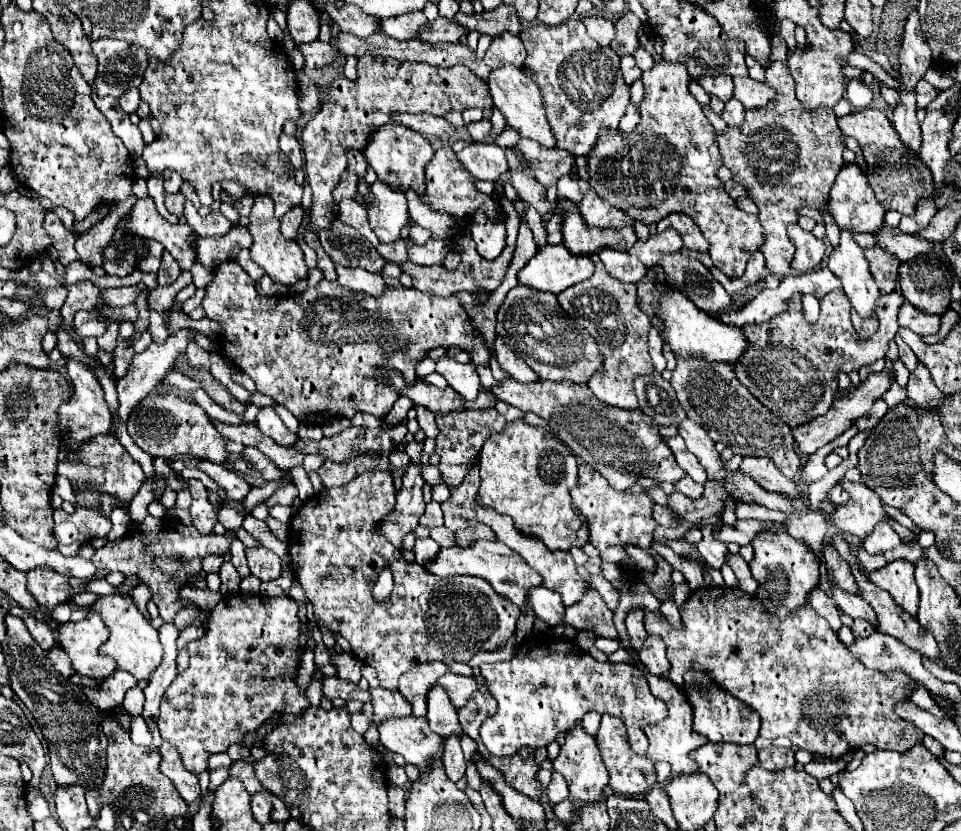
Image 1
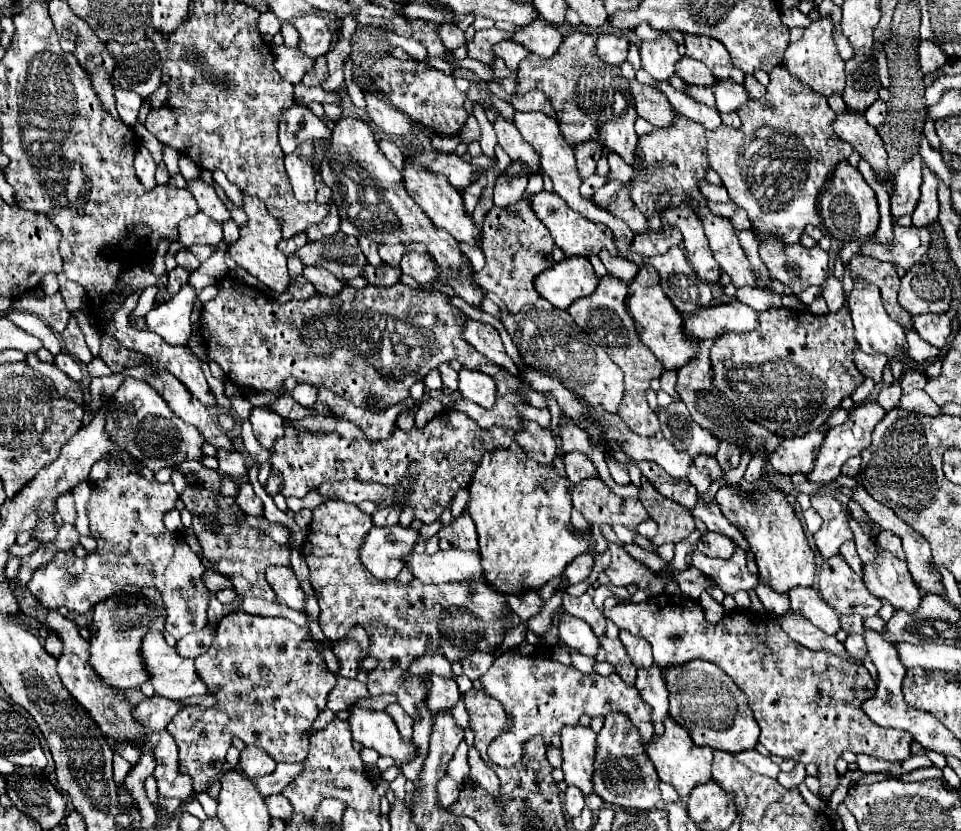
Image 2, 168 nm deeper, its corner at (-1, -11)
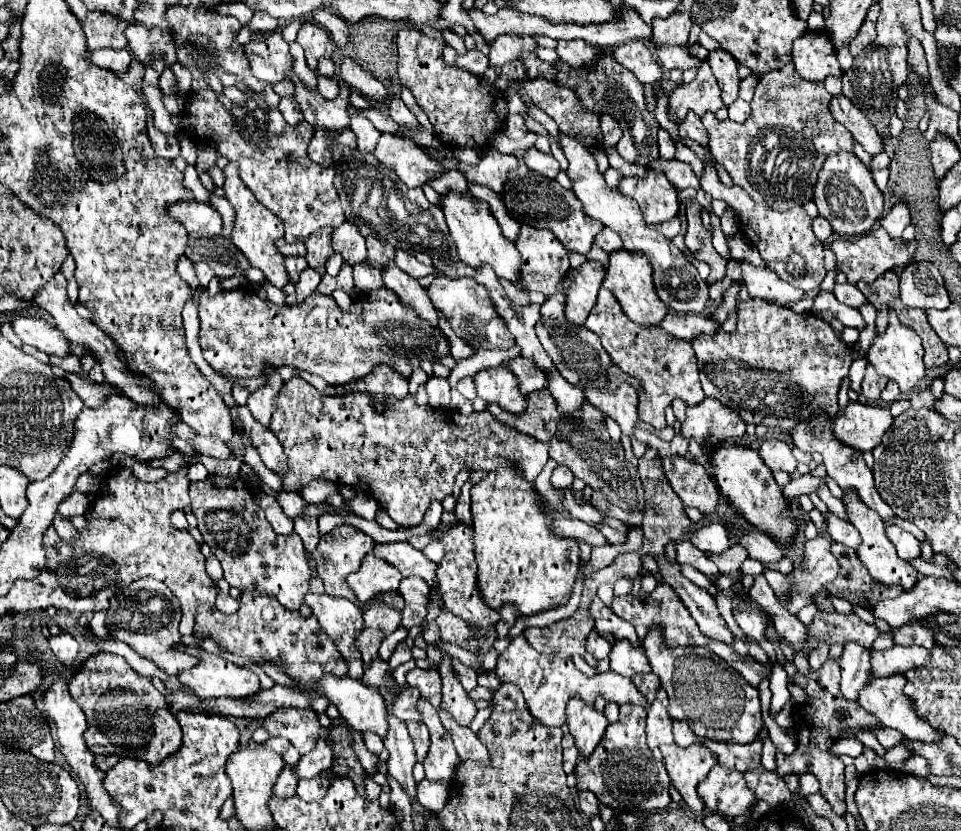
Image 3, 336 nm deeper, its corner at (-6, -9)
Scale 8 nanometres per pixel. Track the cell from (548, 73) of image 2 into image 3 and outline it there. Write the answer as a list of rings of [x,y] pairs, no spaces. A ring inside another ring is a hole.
[[[610,56],[602,58],[598,62],[598,66],[590,68],[590,70],[586,70],[586,68],[574,70],[566,62],[556,62],[556,66],[558,66],[556,82],[560,86],[576,88],[586,110],[598,110],[600,114],[610,112],[614,118],[618,118],[618,122],[624,130],[624,136],[618,142],[618,154],[624,160],[628,160],[630,164],[642,162],[642,166],[648,166],[652,160],[658,158],[656,134],[658,134],[660,124],[648,112],[646,100],[644,100],[644,86],[638,82],[638,78],[634,78],[634,74],[630,74],[630,70],[626,70],[622,64],[618,64]]]

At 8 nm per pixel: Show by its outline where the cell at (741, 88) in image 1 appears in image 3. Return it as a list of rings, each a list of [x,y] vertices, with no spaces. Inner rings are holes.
[[[702,60],[702,66],[698,68],[698,76],[690,84],[684,84],[670,94],[668,118],[672,122],[682,122],[690,110],[702,116],[706,110],[716,112],[722,106],[724,104],[720,98],[720,86],[712,76],[710,64]]]

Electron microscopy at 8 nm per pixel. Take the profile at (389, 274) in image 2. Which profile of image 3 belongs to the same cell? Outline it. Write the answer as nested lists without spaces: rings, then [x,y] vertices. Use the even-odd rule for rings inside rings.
[[[356,264],[354,266],[354,284],[362,290],[362,292],[370,292],[370,290],[378,290],[384,286],[382,274],[380,270],[372,268],[370,264]]]

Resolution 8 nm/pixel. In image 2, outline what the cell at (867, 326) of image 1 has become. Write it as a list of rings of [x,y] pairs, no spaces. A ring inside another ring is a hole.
[[[857,348],[853,352],[853,362],[859,368],[859,372],[867,378],[873,378],[875,382],[881,382],[881,374],[883,374],[883,366],[887,364],[885,356],[869,356],[865,352],[861,352],[861,348]]]

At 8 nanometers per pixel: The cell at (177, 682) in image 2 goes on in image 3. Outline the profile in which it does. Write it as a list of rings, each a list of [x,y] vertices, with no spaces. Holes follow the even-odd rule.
[[[184,648],[184,650],[196,654],[200,658],[200,664],[194,666],[192,670],[180,672],[178,678],[182,684],[190,686],[200,698],[250,698],[260,692],[260,680],[252,670],[242,668],[242,666],[238,666],[230,660],[224,660],[216,654],[208,654],[200,648]]]

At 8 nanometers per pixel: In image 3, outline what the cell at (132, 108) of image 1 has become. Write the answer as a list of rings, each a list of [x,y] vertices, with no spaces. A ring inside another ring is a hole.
[[[88,50],[88,62],[98,68],[110,68],[112,72],[126,72],[130,66],[130,54],[126,50]]]

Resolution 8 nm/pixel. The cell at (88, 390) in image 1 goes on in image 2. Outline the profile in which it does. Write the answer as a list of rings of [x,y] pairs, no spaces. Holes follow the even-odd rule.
[[[60,353],[55,356],[54,364],[63,372],[67,372],[67,376],[71,376],[73,380],[81,382],[83,379],[83,374],[80,368],[79,362],[69,356],[68,353]]]

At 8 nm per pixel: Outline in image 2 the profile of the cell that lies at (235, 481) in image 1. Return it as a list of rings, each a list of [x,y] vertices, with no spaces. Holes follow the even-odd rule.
[[[249,482],[239,484],[239,492],[237,492],[237,496],[235,496],[235,502],[237,502],[237,506],[239,506],[245,514],[263,516],[263,502],[255,496],[253,486],[251,486]]]

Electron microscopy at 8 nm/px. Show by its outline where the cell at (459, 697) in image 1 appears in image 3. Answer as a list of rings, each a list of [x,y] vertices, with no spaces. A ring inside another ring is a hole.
[[[414,668],[406,674],[406,682],[408,686],[414,686],[422,692],[422,698],[428,700],[432,706],[440,706],[442,702],[442,682],[440,682],[440,674],[436,670],[420,670]]]

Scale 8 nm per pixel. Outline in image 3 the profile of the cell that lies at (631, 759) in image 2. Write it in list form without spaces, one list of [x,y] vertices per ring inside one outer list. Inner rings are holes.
[[[624,704],[618,722],[606,728],[600,746],[588,758],[576,764],[576,790],[590,790],[596,798],[620,812],[656,812],[670,806],[670,778],[662,762],[658,762],[646,744],[646,708]]]

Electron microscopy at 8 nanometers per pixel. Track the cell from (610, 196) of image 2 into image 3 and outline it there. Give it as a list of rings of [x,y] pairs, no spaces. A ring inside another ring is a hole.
[[[652,168],[642,178],[622,178],[618,190],[640,204],[646,224],[662,224],[678,214],[676,188],[662,172],[654,172]]]

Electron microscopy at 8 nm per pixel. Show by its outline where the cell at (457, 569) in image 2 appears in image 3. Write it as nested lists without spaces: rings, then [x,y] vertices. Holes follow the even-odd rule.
[[[390,542],[390,544],[376,544],[374,556],[390,562],[394,568],[400,570],[404,578],[420,576],[428,584],[436,580],[438,564],[428,560],[420,550],[410,546],[410,542]]]

